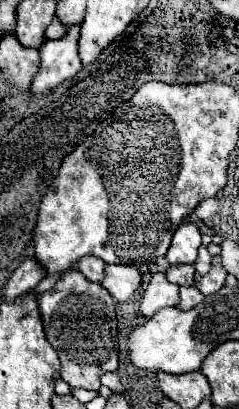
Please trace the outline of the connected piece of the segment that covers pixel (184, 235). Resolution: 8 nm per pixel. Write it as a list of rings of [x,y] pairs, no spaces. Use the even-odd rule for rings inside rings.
[[[186,221],[176,229],[176,233],[172,237],[172,245],[166,253],[166,259],[170,261],[170,265],[194,263],[196,261],[196,251],[198,251],[200,245],[202,245],[200,229],[194,223]]]

